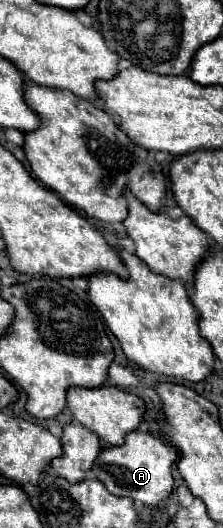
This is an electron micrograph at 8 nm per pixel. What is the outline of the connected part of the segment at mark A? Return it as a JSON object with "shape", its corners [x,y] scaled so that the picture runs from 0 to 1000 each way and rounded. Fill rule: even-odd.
{"shape":[[[596,814],[561,826],[561,841],[543,845],[471,845],[435,871],[417,875],[417,898],[462,920],[516,939],[570,939],[605,951],[641,951],[650,958],[704,958],[722,947],[758,939],[776,928],[776,902],[767,883],[794,867],[794,852],[695,830],[668,818]]]}

